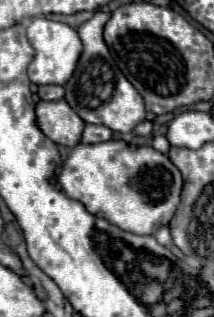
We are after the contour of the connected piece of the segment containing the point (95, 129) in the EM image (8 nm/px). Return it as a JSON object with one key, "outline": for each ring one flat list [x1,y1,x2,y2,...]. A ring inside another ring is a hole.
{"outline":[[86,124,82,142,84,144,96,144,96,142,106,142,112,138,112,130,106,126,96,126,96,124]]}

